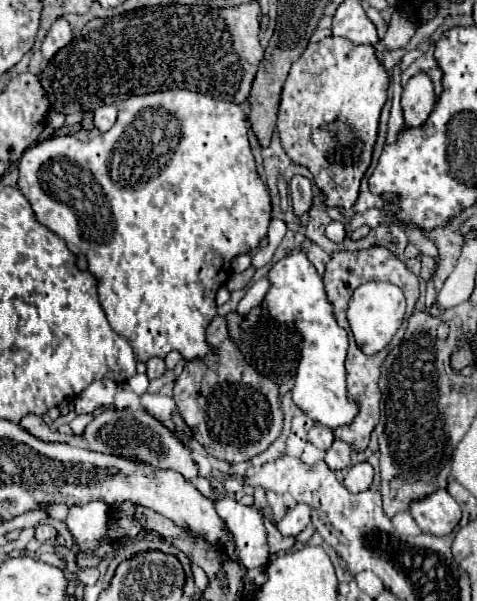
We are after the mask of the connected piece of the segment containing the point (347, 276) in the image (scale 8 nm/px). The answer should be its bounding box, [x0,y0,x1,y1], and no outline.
[324,249,420,327]

